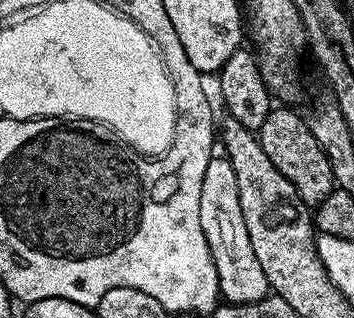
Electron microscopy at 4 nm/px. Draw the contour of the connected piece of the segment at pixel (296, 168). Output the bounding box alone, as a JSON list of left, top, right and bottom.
[258,107,334,206]

